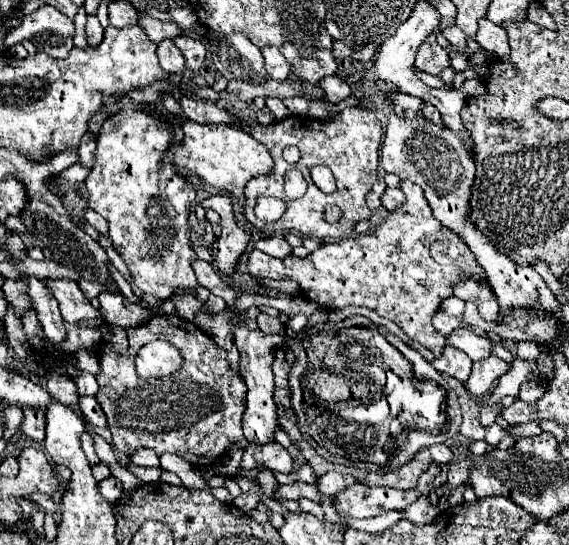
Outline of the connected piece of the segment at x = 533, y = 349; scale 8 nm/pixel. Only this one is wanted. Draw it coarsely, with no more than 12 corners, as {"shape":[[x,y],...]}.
{"shape":[[518,342],[516,356],[536,360],[540,348],[536,342]]}

